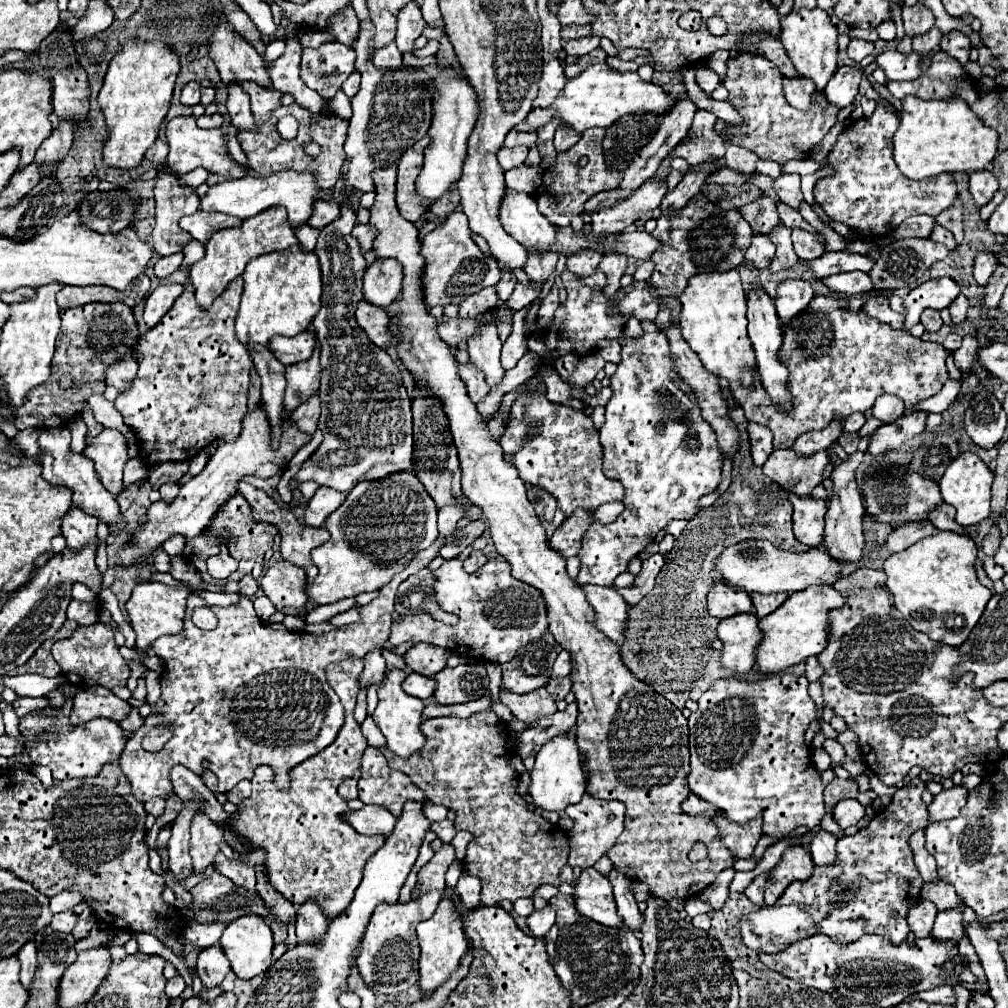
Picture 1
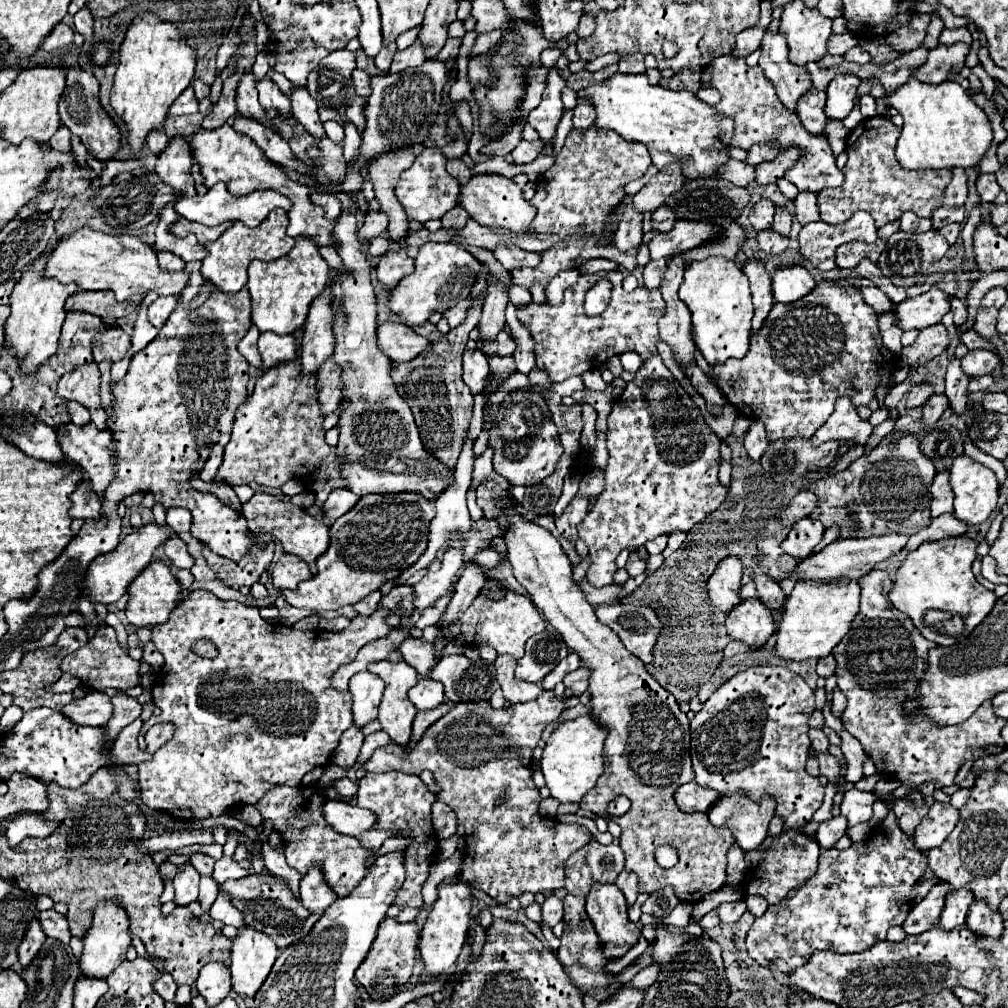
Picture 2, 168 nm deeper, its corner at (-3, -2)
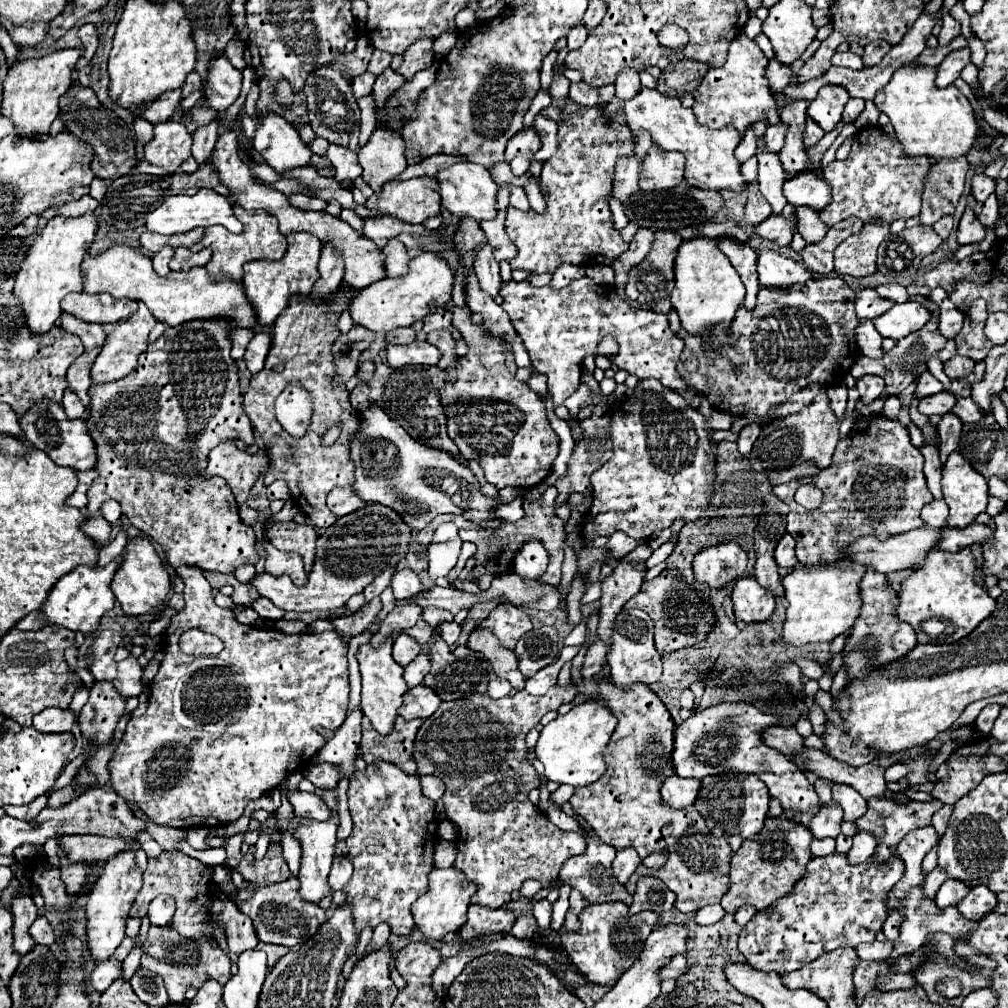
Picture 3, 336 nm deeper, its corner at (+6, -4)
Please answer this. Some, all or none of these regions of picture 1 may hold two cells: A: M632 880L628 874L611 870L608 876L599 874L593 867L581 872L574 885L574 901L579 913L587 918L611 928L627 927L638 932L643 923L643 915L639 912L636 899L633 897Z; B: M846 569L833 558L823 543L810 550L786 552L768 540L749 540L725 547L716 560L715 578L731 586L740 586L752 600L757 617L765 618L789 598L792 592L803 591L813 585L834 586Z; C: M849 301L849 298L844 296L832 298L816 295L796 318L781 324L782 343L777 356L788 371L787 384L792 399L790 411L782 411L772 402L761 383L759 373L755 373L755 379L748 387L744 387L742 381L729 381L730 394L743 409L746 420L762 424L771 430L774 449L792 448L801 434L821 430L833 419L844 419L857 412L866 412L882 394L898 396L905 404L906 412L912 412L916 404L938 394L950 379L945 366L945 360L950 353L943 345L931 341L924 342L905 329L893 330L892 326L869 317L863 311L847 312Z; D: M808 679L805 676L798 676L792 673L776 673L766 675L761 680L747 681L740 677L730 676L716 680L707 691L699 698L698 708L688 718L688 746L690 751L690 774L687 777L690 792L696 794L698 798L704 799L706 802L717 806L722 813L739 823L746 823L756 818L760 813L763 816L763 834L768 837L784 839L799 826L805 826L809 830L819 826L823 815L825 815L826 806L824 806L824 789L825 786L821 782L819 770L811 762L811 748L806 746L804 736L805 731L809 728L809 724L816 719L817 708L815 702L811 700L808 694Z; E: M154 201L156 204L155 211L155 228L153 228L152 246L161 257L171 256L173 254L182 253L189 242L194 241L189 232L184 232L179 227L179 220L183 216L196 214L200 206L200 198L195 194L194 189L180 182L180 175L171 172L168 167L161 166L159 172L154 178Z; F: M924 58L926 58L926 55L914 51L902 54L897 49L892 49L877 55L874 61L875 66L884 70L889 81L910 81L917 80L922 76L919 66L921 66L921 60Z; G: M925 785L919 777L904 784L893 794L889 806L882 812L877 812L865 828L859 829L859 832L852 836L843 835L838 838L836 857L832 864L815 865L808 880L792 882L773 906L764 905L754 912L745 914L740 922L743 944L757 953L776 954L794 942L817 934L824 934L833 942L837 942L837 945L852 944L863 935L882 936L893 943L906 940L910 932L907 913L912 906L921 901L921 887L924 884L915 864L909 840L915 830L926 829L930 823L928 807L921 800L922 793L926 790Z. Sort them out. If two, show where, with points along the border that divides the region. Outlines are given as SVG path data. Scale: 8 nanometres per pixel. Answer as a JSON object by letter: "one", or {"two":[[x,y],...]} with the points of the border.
{"A":{"two":[[607,876],[612,887],[616,911],[624,926]]},"B":{"two":[[749,594],[752,591],[759,591],[761,593],[785,591],[789,594]]},"C":"one","D":"one","E":"one","F":"one","G":"one"}

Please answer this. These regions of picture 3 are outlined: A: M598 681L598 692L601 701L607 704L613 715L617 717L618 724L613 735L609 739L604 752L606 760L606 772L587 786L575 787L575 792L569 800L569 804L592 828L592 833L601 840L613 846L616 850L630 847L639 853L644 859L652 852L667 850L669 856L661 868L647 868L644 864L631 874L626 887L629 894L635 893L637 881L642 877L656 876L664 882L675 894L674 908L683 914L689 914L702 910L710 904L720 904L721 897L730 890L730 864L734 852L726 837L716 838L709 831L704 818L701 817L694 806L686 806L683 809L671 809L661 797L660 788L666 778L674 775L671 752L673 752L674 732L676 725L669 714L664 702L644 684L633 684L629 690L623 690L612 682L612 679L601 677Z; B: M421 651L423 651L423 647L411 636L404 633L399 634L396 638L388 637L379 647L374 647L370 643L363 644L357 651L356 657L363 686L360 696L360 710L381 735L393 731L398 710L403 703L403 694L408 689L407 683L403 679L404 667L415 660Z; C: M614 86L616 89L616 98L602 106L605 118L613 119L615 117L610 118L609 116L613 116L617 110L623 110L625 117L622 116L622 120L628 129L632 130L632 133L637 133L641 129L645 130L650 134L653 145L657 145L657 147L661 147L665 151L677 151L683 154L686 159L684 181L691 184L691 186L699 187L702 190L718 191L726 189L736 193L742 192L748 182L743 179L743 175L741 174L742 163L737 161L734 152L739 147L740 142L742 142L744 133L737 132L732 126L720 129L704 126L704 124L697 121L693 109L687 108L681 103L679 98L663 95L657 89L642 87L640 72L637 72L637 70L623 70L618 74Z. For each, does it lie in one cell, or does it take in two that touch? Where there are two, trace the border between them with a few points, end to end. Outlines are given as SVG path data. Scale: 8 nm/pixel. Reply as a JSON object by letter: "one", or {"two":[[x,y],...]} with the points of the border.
{"A":"one","B":{"two":[[394,638],[391,645],[391,654],[403,667]]},"C":{"two":[[642,87],[631,99],[623,100],[616,97]]}}

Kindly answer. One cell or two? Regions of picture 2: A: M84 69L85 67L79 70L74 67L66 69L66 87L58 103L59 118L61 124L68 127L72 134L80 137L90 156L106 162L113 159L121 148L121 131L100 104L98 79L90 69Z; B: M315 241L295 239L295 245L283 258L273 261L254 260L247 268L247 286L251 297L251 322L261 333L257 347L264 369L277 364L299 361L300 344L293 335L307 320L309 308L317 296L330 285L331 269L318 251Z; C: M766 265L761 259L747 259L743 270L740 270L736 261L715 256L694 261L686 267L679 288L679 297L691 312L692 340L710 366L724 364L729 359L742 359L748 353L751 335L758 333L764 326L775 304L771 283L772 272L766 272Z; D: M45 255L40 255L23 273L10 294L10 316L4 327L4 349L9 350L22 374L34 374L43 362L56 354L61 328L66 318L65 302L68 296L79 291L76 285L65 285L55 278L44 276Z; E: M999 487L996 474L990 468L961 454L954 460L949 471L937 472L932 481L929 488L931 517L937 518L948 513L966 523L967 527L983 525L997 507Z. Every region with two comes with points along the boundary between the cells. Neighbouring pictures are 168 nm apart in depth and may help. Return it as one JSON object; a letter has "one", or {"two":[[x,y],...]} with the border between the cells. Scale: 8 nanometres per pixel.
{"A":"one","B":{"two":[[261,333],[273,331],[276,334],[292,335]]},"C":{"two":[[743,270],[753,306],[753,316],[750,320],[752,333]]},"D":"one","E":{"two":[[949,471],[948,483],[953,494],[953,515]]}}

